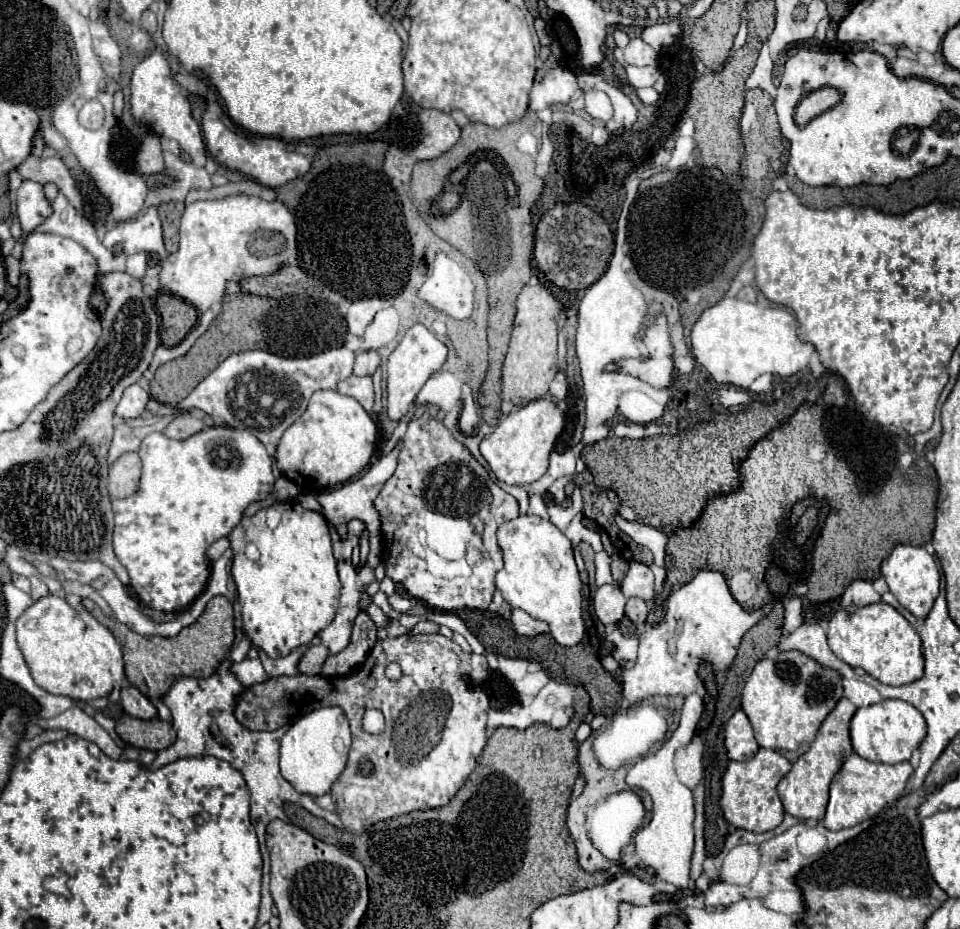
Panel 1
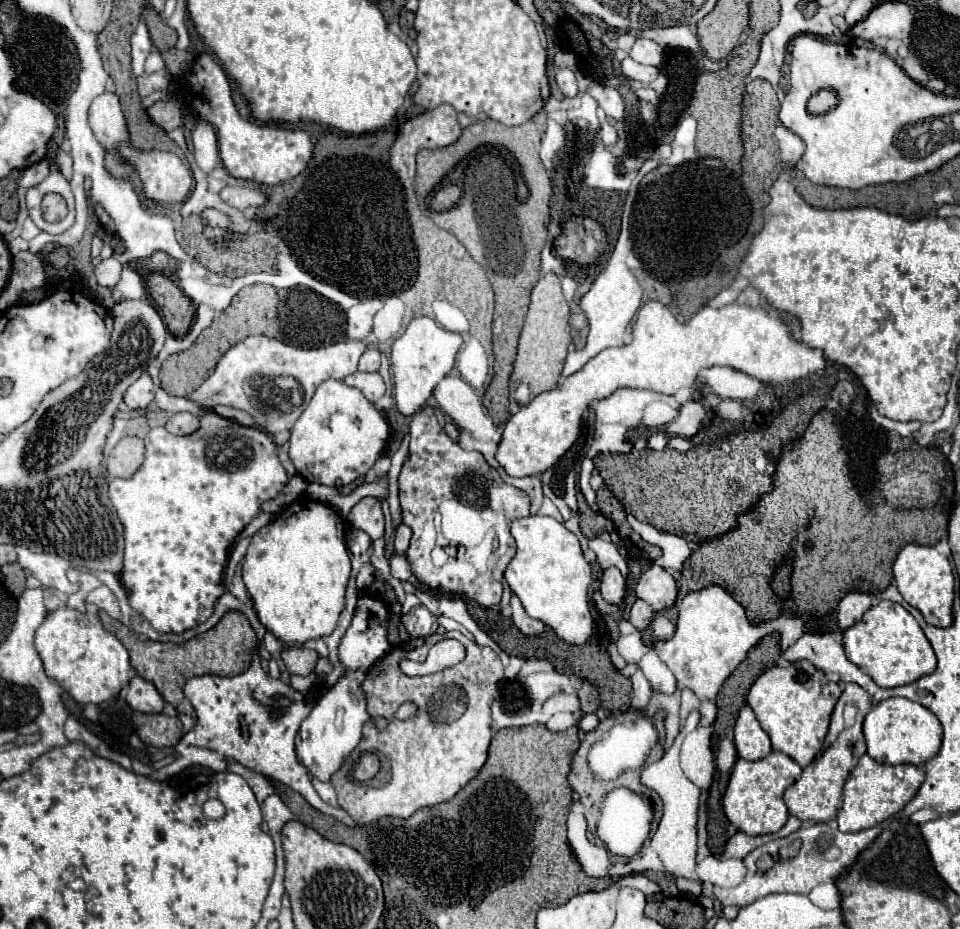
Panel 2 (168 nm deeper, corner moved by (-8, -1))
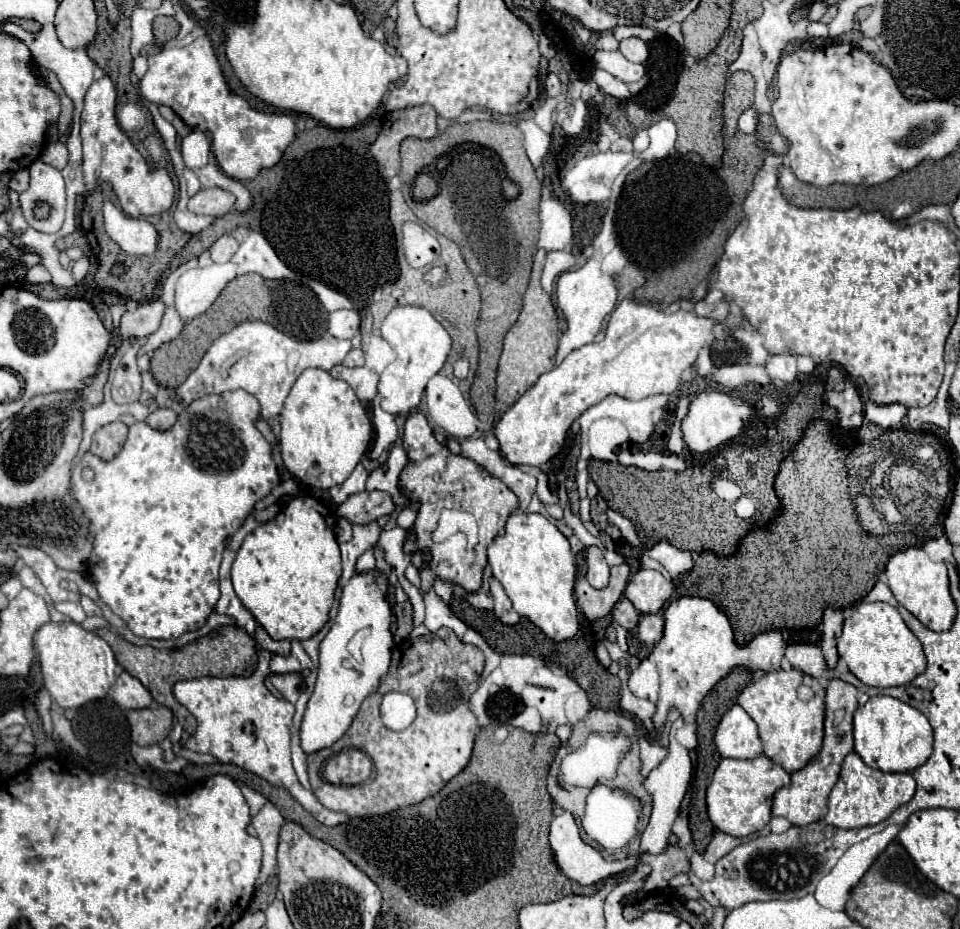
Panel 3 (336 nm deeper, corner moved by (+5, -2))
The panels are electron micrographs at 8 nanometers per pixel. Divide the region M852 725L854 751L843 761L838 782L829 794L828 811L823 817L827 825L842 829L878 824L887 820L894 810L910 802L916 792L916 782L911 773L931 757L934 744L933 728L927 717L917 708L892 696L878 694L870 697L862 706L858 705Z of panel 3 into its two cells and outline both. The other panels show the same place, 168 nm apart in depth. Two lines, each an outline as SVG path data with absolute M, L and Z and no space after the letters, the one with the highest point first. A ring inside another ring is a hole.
M878 694L870 697L862 706L858 705L853 718L854 751L867 766L889 773L913 773L913 770L925 764L933 750L934 733L927 717L917 708L905 704L898 698Z
M852 751L843 761L838 782L829 794L828 811L823 819L827 825L842 829L872 826L887 820L894 810L910 802L915 792L916 782L911 773L889 773L873 769Z

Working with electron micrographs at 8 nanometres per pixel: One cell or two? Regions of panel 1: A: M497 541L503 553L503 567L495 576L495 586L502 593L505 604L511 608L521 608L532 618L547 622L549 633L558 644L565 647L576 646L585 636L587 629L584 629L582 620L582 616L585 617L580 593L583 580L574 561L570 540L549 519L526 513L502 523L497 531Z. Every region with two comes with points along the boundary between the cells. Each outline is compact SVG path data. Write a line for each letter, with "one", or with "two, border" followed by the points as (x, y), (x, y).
A: one

